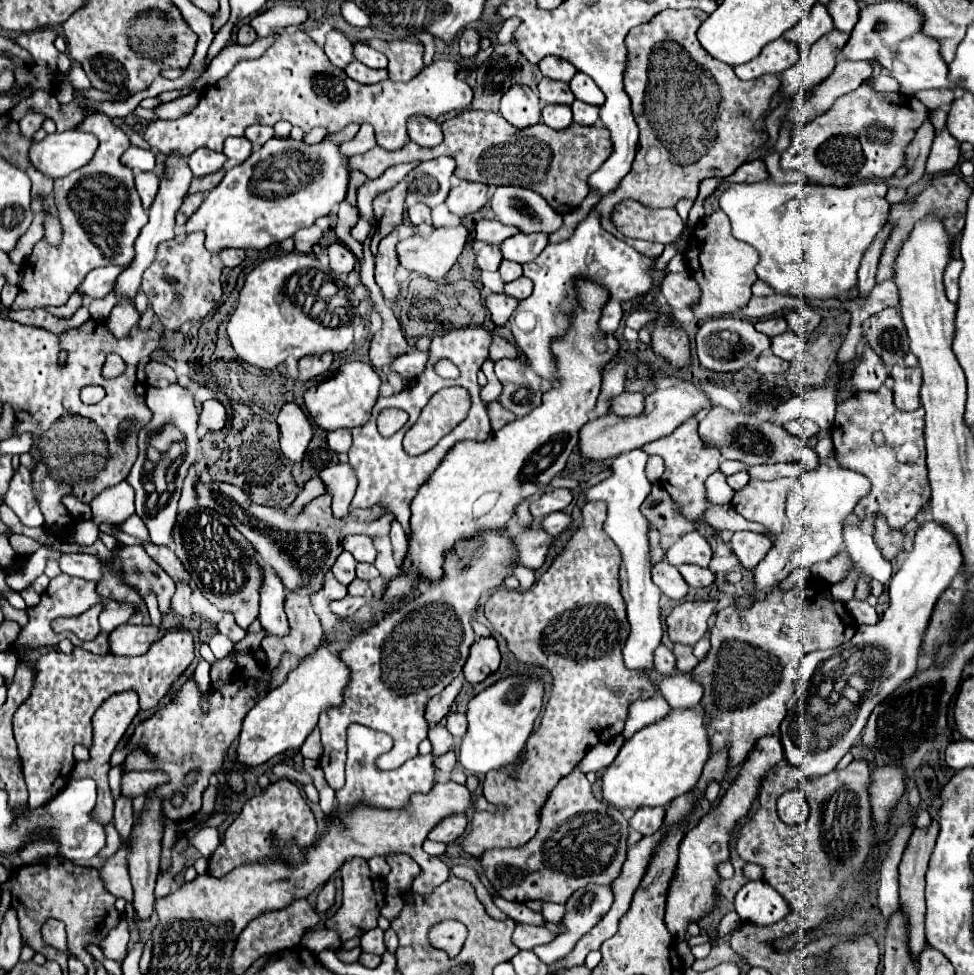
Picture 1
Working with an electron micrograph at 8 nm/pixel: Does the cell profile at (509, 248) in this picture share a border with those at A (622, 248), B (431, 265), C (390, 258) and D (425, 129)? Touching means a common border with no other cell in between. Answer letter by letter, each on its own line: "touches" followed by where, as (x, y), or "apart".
A: touches (537, 256)
B: apart
C: apart
D: apart

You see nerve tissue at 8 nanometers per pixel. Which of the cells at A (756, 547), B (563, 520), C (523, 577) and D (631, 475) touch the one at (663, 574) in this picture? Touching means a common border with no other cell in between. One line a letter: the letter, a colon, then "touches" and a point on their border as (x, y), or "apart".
A: apart
B: apart
C: apart
D: touches (655, 582)

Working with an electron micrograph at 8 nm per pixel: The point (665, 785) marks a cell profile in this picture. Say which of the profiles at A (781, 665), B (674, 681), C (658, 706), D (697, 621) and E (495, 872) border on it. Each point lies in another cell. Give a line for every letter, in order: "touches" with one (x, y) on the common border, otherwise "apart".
A: touches (706, 727)
B: touches (686, 709)
C: touches (649, 724)
D: apart
E: touches (614, 807)

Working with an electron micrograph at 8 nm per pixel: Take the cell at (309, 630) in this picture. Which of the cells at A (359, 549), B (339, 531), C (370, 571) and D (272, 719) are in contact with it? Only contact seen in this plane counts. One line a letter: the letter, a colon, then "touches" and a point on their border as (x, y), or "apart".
A: apart
B: touches (300, 589)
C: apart
D: touches (311, 652)

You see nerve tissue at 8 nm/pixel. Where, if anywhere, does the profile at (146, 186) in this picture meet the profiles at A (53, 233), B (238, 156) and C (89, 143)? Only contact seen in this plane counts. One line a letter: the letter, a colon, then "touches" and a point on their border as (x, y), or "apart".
A: apart
B: apart
C: apart

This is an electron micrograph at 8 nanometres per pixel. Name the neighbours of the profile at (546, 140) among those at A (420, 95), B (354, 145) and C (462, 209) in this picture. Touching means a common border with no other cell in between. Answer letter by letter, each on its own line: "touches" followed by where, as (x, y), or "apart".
A: touches (392, 150)
B: touches (361, 153)
C: touches (472, 181)

